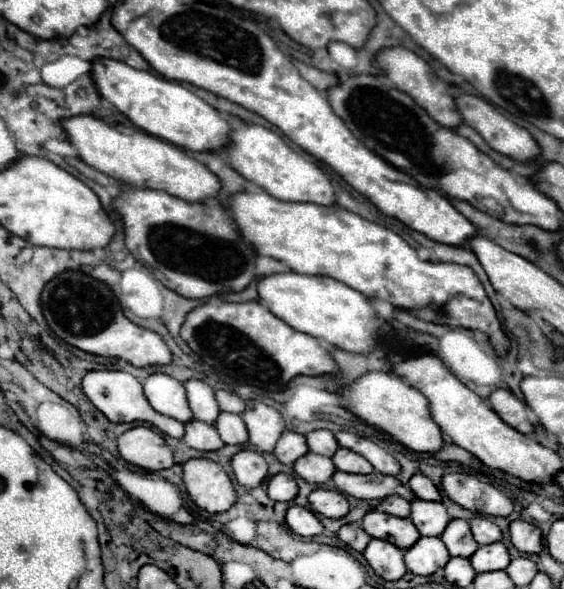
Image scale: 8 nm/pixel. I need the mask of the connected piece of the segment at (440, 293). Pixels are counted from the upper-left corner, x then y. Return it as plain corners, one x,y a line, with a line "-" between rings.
243,191
229,199
231,203
231,215
239,227
239,233
247,243
255,247
259,255
273,257
287,267
291,267
295,273
303,275
325,275
331,279
337,279
357,291
361,291
367,297
377,297
383,301
389,301
393,307
403,309
411,313
417,319
423,319
427,323
437,325
451,325
451,327
463,327
463,329
475,329
489,337
489,343
493,345
497,355
507,355
511,341
507,333
501,327
501,321
495,313
495,307
491,305
479,277
473,273
471,267
455,265
455,263
433,263
433,261
421,261
417,257
417,251
397,233
393,233
387,227
381,227
377,223
371,223
363,219
361,215
355,215
339,205
333,207
319,207
315,203
287,203
271,197
265,191

